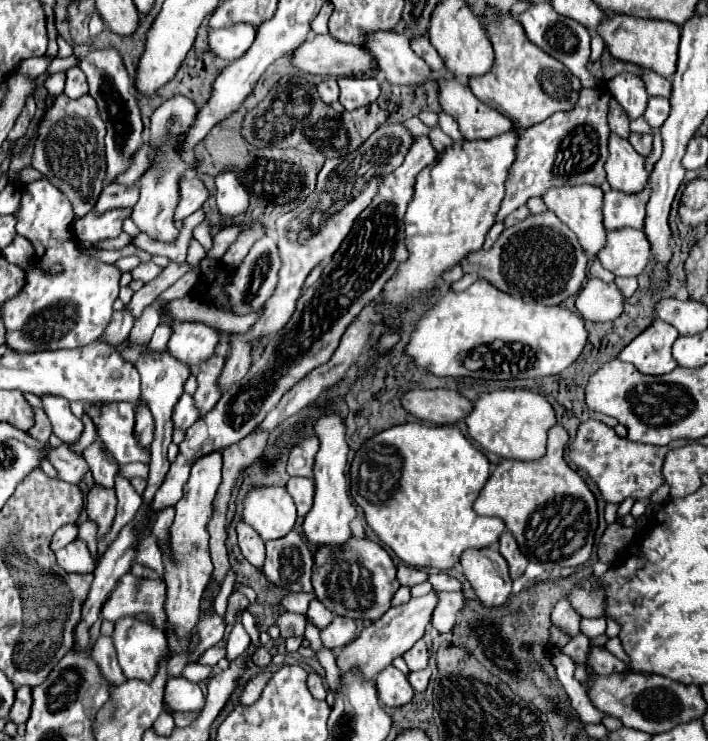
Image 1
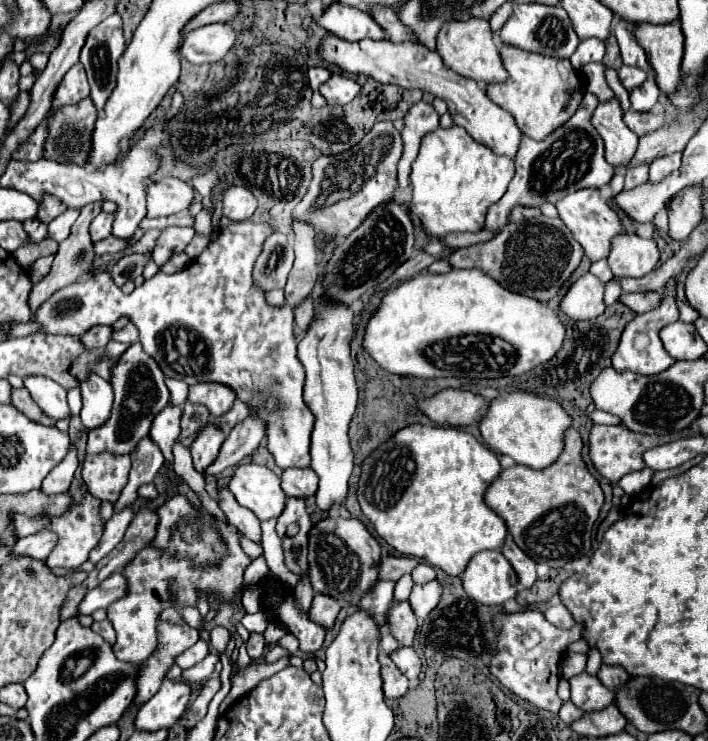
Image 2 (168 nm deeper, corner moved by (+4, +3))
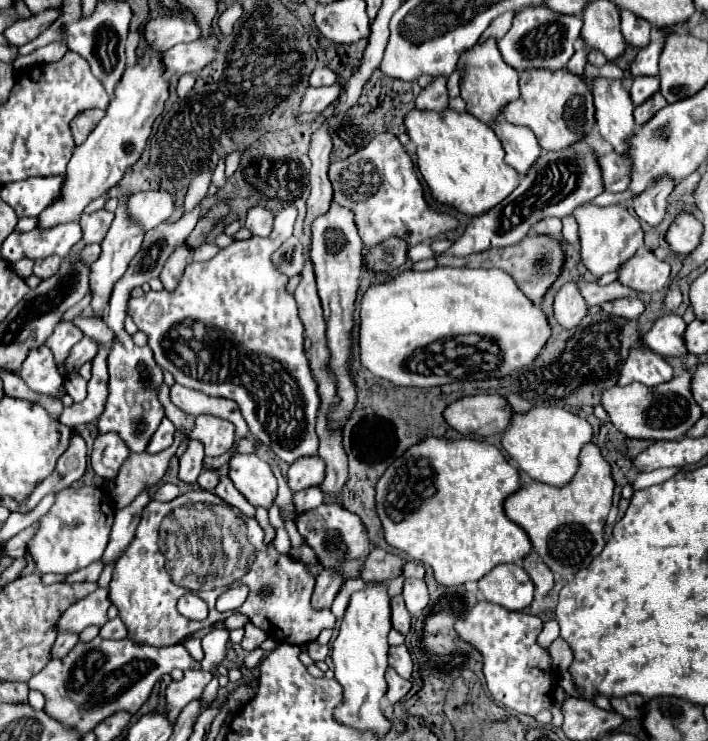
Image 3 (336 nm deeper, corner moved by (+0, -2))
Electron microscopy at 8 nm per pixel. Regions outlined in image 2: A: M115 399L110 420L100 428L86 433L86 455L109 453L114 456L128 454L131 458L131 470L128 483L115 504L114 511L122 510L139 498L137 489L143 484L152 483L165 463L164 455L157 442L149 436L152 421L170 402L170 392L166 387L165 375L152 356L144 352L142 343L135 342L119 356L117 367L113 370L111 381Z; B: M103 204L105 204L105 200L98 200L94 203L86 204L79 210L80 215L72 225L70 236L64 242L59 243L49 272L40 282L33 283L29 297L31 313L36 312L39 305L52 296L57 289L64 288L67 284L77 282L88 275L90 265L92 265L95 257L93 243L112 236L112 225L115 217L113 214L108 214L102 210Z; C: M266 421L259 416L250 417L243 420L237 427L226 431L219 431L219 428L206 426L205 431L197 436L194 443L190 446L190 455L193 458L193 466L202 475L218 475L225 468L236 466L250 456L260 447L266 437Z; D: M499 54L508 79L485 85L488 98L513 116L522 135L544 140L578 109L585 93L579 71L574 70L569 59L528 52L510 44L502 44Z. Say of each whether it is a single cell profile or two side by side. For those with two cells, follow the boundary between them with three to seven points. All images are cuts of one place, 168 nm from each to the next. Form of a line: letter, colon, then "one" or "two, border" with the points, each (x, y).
A: two, border (148, 435), (144, 435), (134, 445), (129, 455)
B: two, border (103, 211), (88, 226), (88, 235), (92, 243)
C: two, border (226, 432), (217, 456), (206, 469), (205, 474)
D: one

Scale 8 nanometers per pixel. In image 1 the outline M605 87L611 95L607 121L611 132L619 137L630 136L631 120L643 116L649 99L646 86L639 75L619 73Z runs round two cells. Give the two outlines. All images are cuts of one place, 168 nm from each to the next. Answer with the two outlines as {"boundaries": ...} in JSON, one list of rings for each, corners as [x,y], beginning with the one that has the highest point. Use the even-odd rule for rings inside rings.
{"boundaries":[[[[630,72],[619,73],[611,81],[606,82],[611,98],[628,114],[631,120],[643,116],[649,99],[646,86],[639,75]]],[[[610,98],[607,121],[611,132],[616,133],[619,137],[627,138],[631,132],[631,119],[628,114],[619,105],[618,101]]]]}

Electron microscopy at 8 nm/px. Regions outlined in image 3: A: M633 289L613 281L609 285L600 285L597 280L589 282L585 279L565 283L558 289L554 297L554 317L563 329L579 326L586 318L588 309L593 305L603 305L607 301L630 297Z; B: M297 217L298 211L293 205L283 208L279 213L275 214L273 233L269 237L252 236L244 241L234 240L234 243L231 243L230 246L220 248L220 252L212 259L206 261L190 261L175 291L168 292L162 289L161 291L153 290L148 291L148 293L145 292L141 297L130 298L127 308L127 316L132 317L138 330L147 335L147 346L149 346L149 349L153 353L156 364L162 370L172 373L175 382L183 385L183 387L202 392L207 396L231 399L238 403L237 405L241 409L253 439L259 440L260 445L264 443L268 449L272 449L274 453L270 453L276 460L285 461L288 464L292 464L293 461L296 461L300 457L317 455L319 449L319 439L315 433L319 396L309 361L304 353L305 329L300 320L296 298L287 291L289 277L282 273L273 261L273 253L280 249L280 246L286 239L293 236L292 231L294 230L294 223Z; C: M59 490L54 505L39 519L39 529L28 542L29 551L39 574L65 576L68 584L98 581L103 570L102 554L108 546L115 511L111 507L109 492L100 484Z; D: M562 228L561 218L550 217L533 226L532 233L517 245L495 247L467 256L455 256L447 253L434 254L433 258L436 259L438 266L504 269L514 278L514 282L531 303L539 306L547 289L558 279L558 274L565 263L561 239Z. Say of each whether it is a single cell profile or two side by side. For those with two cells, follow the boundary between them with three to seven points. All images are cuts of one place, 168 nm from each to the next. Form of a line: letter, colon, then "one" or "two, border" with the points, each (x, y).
A: two, border (575, 282), (578, 292), (588, 308)
B: one
C: two, border (100, 560), (96, 560), (74, 572), (69, 572), (65, 576)
D: two, border (532, 233), (545, 233), (560, 239)

